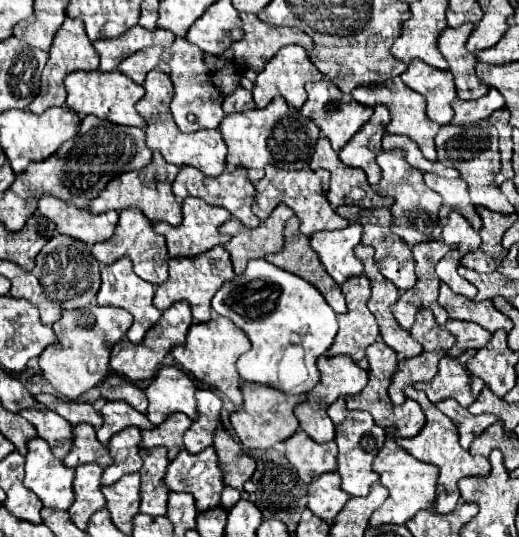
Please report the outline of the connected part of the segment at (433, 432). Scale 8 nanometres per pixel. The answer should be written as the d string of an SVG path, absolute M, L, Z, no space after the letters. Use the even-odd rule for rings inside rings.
M410 386L410 388L406 388L406 396L412 398L412 400L416 400L420 404L420 408L422 408L422 412L426 416L426 424L424 424L424 428L414 438L406 438L406 440L398 438L396 442L408 454L412 454L416 460L438 466L440 478L437 481L437 497L432 506L434 506L434 510L438 514L450 514L450 512L456 510L456 504L458 504L460 498L457 485L460 478L466 478L466 476L488 476L490 462L488 462L488 458L484 458L484 456L472 456L468 450L462 450L458 446L458 430L454 426L454 422L450 418L446 418L434 404L430 404L428 398L426 398L426 394L422 394L422 392L418 392L418 390L414 390Z

